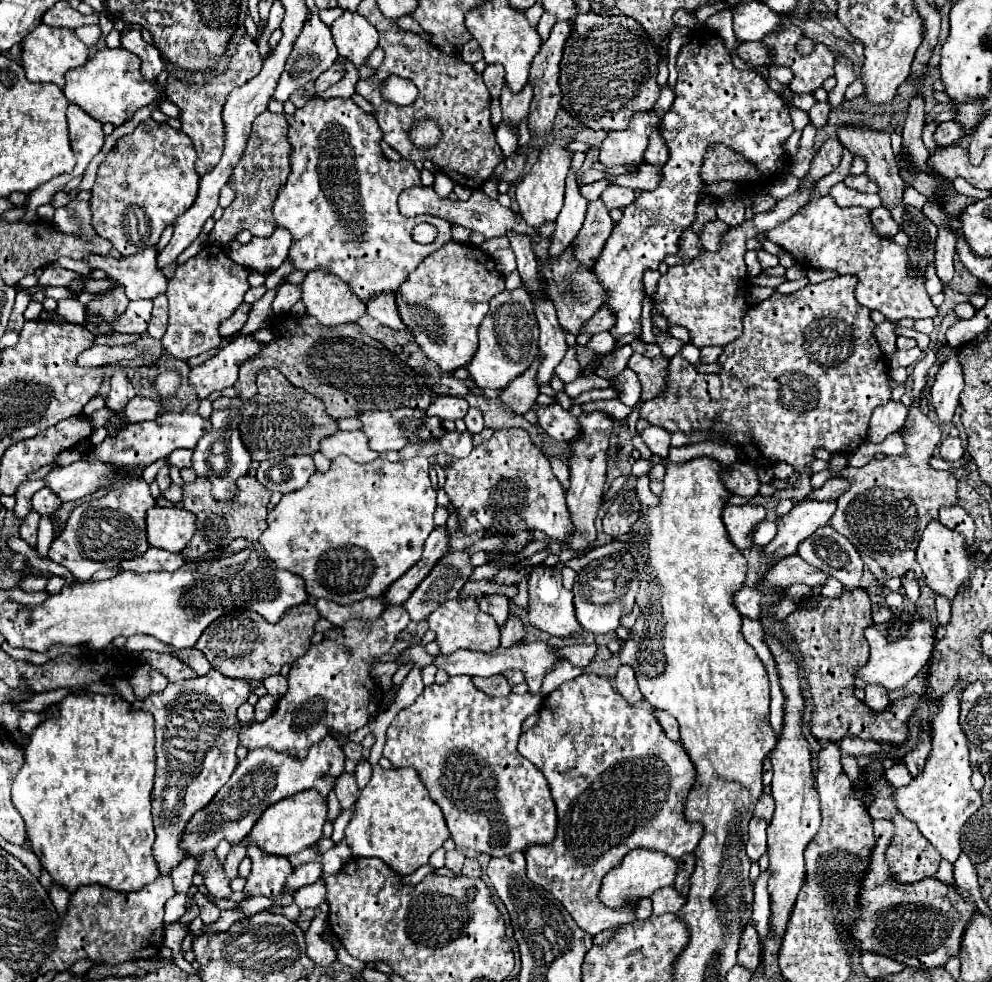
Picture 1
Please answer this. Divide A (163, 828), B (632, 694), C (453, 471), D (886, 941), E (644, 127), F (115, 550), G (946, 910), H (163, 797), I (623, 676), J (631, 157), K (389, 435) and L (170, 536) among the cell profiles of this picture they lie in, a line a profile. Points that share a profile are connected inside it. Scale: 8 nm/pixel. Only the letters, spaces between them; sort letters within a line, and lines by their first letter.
A H
B I
C
D G
E J
F
K
L

